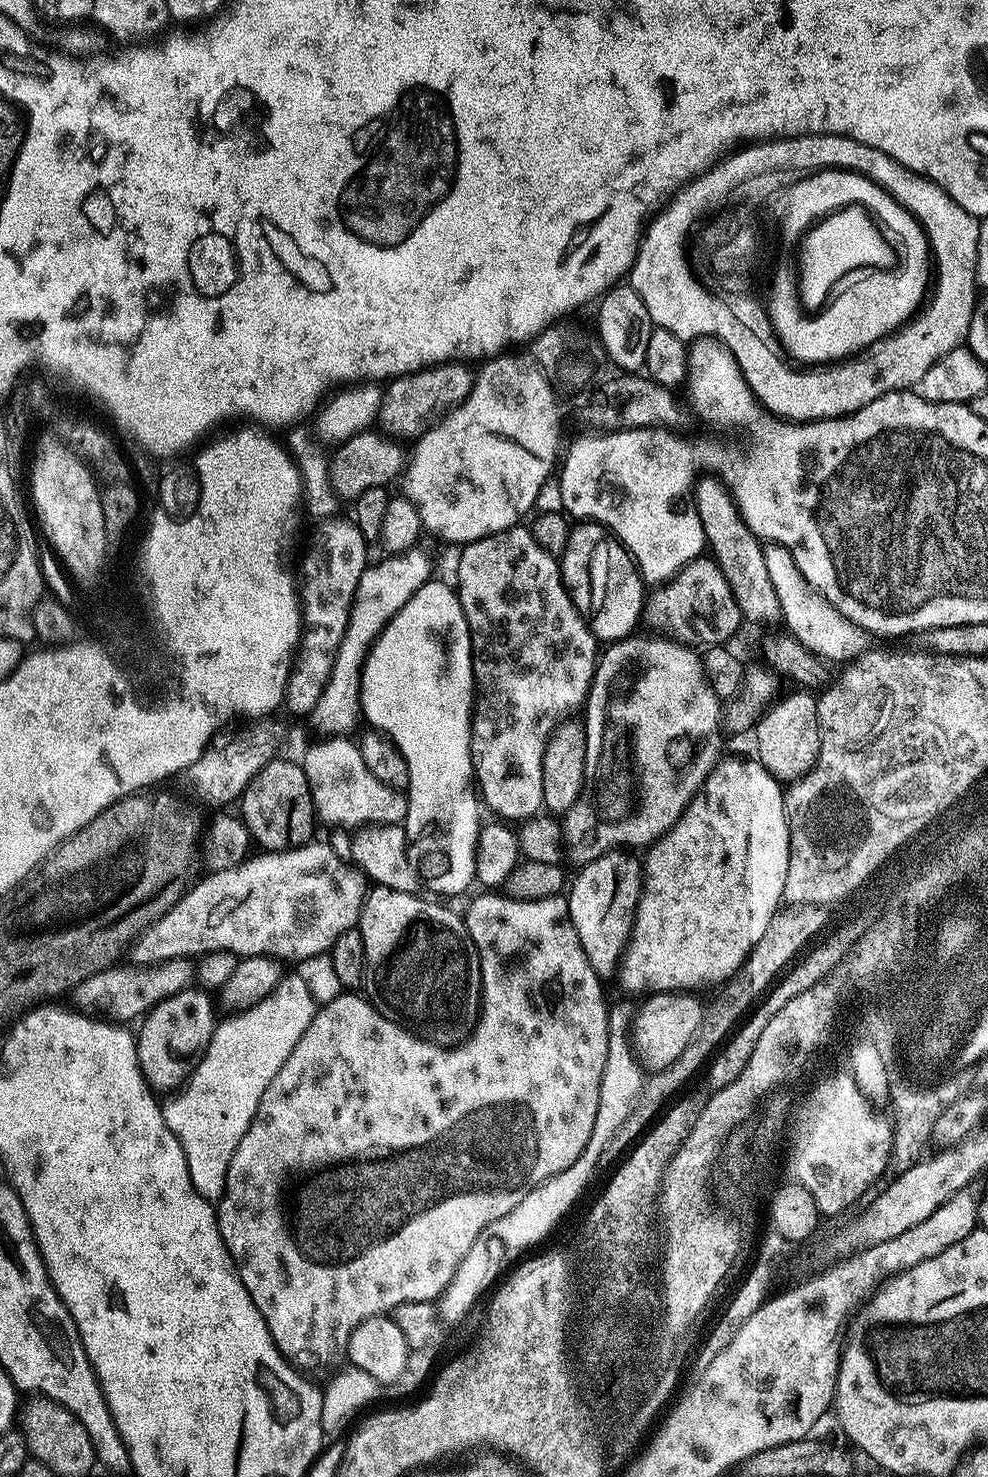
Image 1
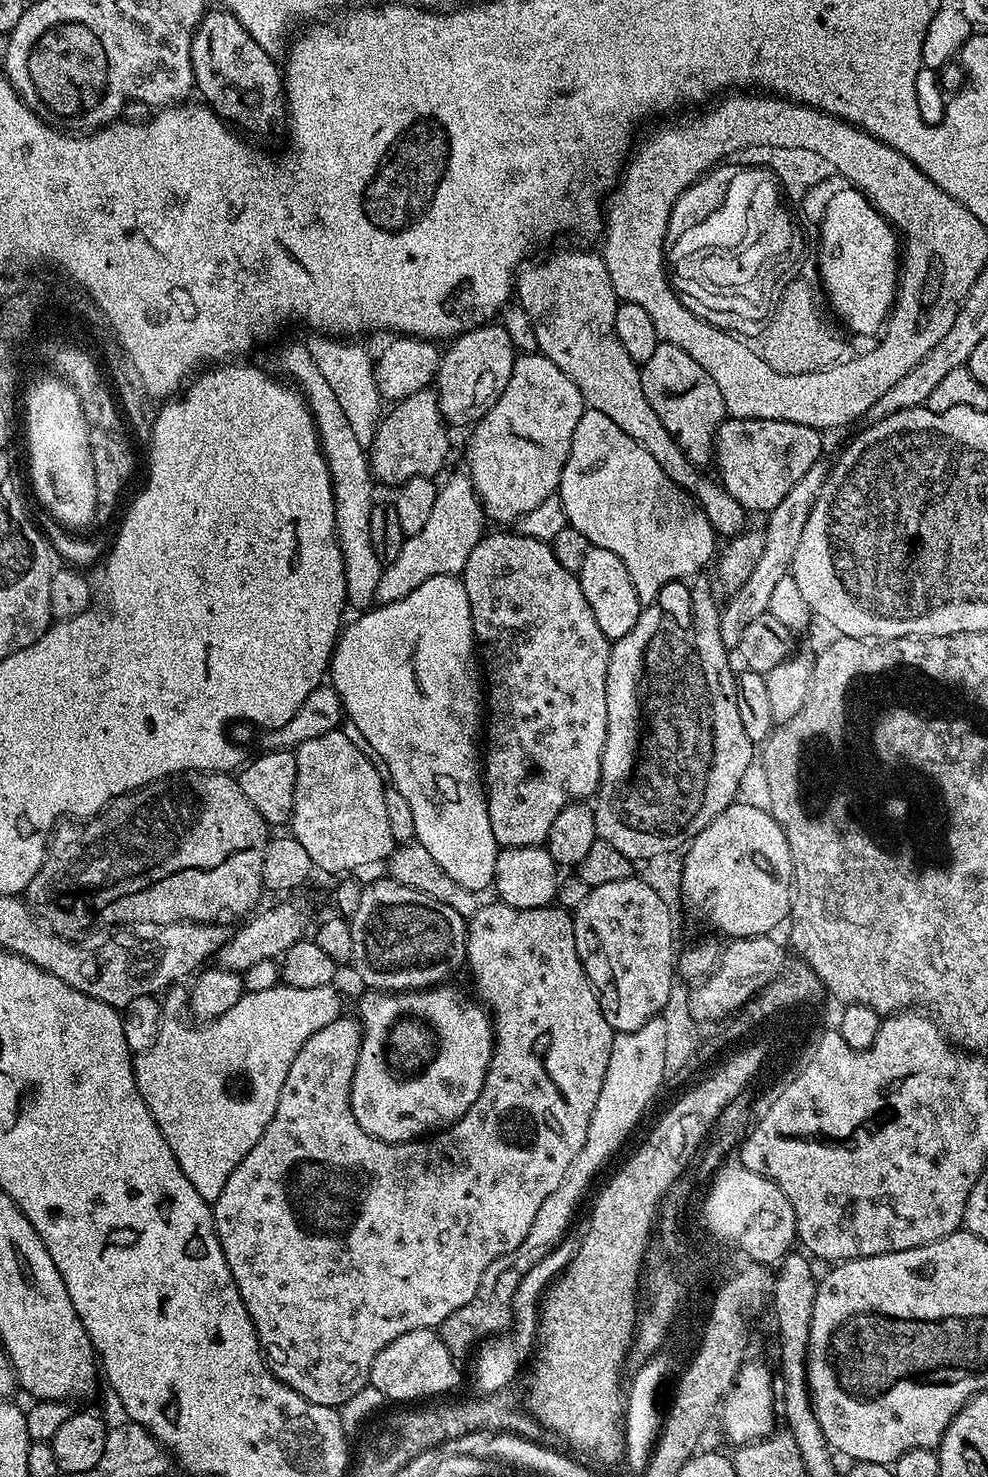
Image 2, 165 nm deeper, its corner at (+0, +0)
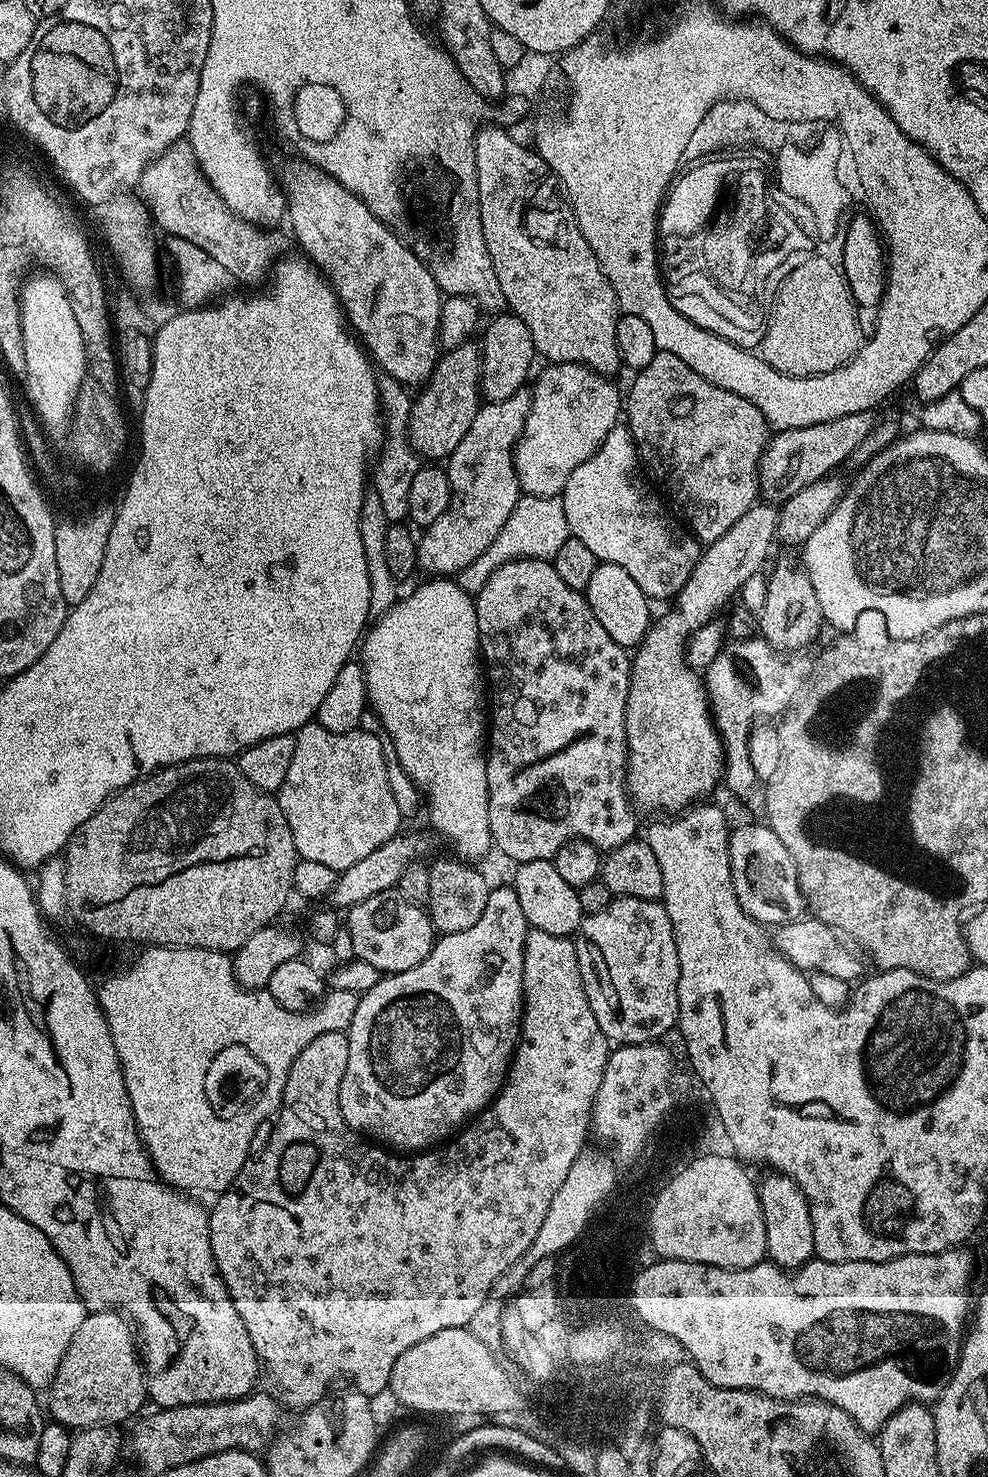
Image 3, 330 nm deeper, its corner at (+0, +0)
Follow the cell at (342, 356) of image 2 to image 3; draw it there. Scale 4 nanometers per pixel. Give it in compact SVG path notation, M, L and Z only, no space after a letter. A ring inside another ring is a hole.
M383 375L378 382L380 392L380 403L385 425L385 442L382 451L375 463L372 476L372 488L381 499L382 510L385 511L389 523L401 523L408 517L410 485L417 474L417 470L422 466L420 457L413 450L409 442L409 418L412 413L411 395L405 385Z

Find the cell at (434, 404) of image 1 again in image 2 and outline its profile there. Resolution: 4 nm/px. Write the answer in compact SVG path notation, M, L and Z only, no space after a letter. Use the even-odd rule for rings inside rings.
M500 322L484 324L481 328L463 332L461 336L455 337L447 348L441 355L436 371L436 401L445 425L453 429L467 429L469 426L475 426L492 409L494 402L502 398L502 390L506 390L506 382L510 382L510 374L514 370L518 353L510 334Z

